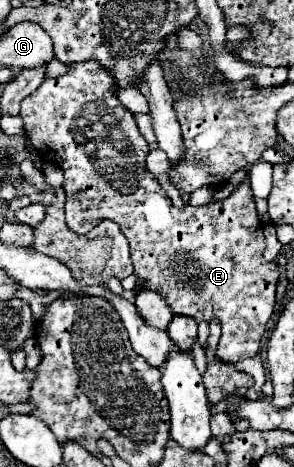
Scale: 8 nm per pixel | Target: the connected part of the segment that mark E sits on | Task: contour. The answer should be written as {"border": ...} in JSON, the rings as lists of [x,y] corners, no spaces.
{"border":[[[80,62],[80,64],[74,64],[70,68],[68,74],[64,76],[58,76],[58,78],[48,78],[46,82],[42,82],[38,86],[38,90],[34,90],[28,98],[24,98],[22,102],[22,110],[20,110],[20,116],[24,120],[24,130],[26,130],[26,136],[30,138],[32,146],[40,152],[40,156],[48,162],[56,162],[62,170],[64,170],[64,190],[68,190],[68,196],[66,196],[66,222],[68,222],[68,228],[76,234],[88,234],[102,218],[110,218],[114,220],[122,234],[128,238],[130,242],[130,254],[132,254],[132,262],[134,262],[134,274],[138,276],[140,284],[136,286],[136,290],[142,286],[142,284],[148,284],[150,288],[158,290],[164,294],[166,302],[170,304],[172,312],[178,312],[178,314],[186,314],[186,316],[194,316],[198,322],[200,320],[210,320],[210,318],[220,318],[222,322],[222,336],[220,336],[220,342],[218,342],[218,350],[216,350],[216,356],[222,360],[222,362],[240,362],[240,360],[246,360],[246,358],[252,358],[258,354],[260,350],[260,340],[262,340],[262,334],[266,330],[266,324],[274,312],[274,304],[276,304],[276,282],[278,282],[278,268],[276,268],[276,262],[266,262],[262,258],[262,252],[264,252],[264,236],[262,236],[262,222],[256,214],[256,204],[254,204],[254,196],[250,192],[250,180],[248,176],[244,178],[242,184],[238,184],[232,194],[226,198],[226,200],[218,200],[218,202],[210,202],[206,206],[182,206],[182,208],[176,208],[172,206],[168,194],[162,190],[162,186],[158,184],[156,178],[152,178],[146,170],[146,156],[148,156],[148,144],[146,140],[142,138],[142,134],[138,132],[138,126],[134,122],[134,116],[118,102],[118,98],[114,96],[114,90],[116,90],[116,84],[114,80],[108,76],[106,70],[100,70],[100,66],[96,62]]]}

